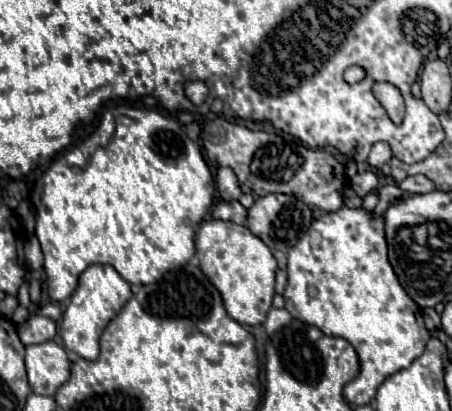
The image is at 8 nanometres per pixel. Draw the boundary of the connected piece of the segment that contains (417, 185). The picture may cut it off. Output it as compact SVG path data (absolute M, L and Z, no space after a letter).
M412 175L412 177L406 177L404 181L398 183L398 187L406 193L428 193L428 191L434 191L434 183L424 177L424 175Z

